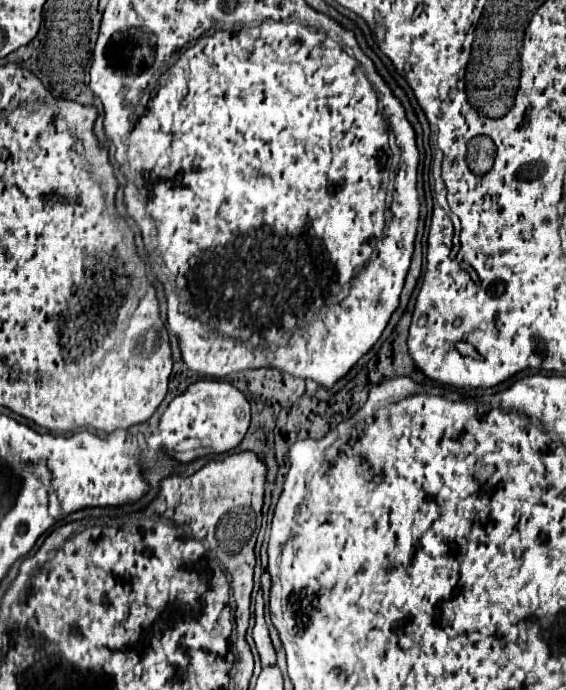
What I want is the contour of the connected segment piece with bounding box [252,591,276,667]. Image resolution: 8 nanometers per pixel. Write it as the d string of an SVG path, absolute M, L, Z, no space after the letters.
M258 591L258 595L256 595L256 625L254 625L252 637L254 637L254 643L258 647L262 667L274 663L276 651L274 651L274 645L272 645L272 639L270 639L270 633L268 633L268 623L264 619L264 593L262 591Z

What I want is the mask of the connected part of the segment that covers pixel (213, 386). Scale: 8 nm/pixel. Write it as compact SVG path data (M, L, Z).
M202 379L190 385L182 395L174 397L160 419L162 447L178 459L188 463L210 453L224 453L240 445L250 425L250 403L242 391L228 381Z

